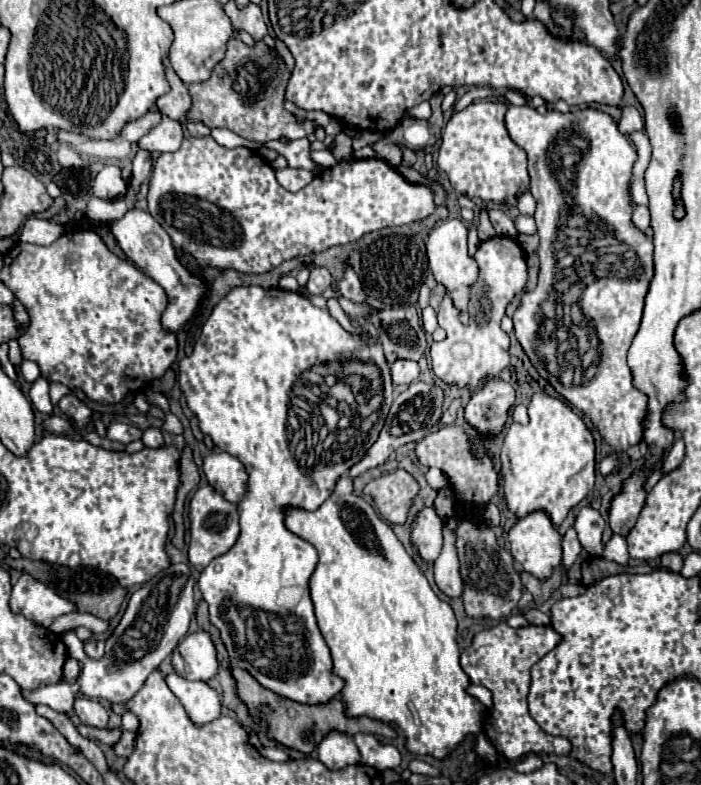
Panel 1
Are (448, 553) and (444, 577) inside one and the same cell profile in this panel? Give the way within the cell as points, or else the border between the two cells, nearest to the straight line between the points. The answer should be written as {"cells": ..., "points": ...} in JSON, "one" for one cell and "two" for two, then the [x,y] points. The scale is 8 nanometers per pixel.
{"cells":"one","points":[[446,565]]}

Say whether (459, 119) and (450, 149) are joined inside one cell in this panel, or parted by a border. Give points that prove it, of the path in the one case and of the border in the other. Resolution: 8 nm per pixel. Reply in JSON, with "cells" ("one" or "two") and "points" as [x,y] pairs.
{"cells":"one","points":[[447,140]]}

